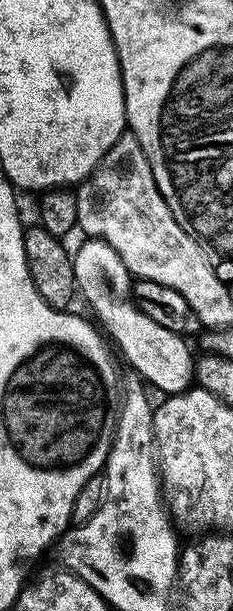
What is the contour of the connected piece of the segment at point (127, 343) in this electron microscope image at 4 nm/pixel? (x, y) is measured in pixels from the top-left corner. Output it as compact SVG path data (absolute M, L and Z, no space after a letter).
M86 238L84 242L85 244L71 255L73 281L80 298L82 295L93 306L98 319L96 322L103 328L104 334L117 342L118 349L133 366L130 368L140 375L150 388L158 387L161 393L189 390L194 382L195 359L194 356L189 356L189 347L184 343L186 340L171 329L163 329L163 325L155 325L151 317L144 315L135 306L131 298L130 273L119 255L111 249L111 245L101 239Z

